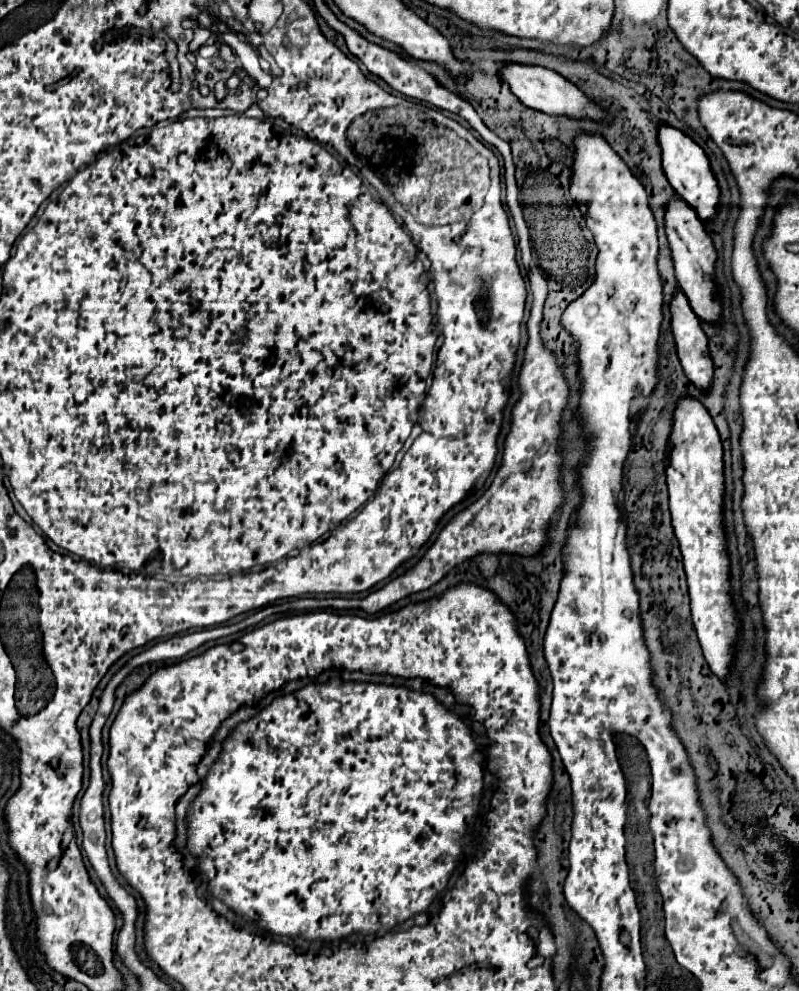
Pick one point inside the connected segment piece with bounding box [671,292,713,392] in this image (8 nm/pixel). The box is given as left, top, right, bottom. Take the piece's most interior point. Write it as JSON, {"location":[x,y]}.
{"location":[692,345]}

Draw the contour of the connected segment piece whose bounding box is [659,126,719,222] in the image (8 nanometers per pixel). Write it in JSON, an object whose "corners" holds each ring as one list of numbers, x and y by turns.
{"corners":[[669,126,663,128,663,134,659,136,659,144,663,146,663,170,675,194,683,202,687,202,703,222,715,220,717,206,719,206,719,186,711,172,705,152,691,138,687,138,681,130,675,130]]}

